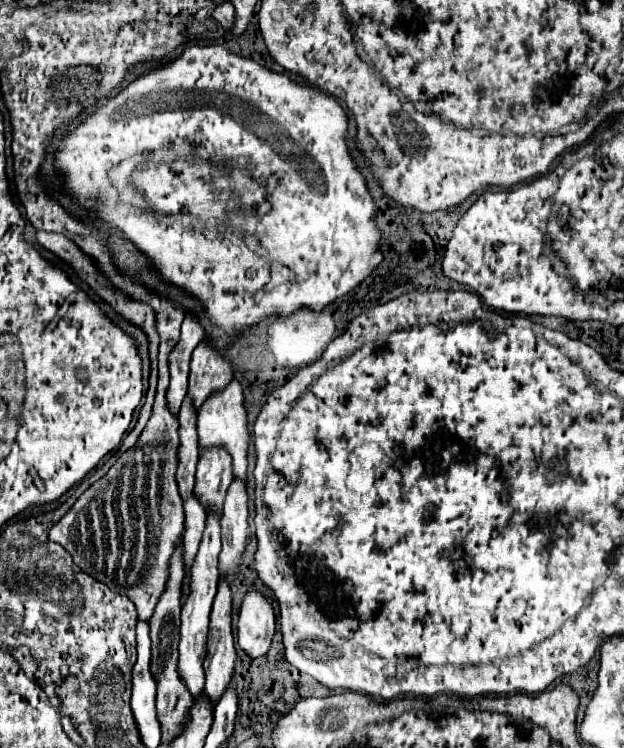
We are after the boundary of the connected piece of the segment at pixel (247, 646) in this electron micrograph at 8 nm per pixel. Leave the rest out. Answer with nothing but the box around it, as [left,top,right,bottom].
[237,586,275,658]

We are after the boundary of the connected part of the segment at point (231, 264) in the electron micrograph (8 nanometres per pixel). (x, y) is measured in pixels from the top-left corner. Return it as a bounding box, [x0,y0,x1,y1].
[55,44,383,334]

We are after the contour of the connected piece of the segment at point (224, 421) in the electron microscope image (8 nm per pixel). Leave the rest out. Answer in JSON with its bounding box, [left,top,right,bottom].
[199,378,249,476]

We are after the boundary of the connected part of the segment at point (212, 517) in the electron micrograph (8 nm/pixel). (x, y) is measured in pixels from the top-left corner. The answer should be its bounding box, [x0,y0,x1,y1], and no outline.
[179,512,221,696]

